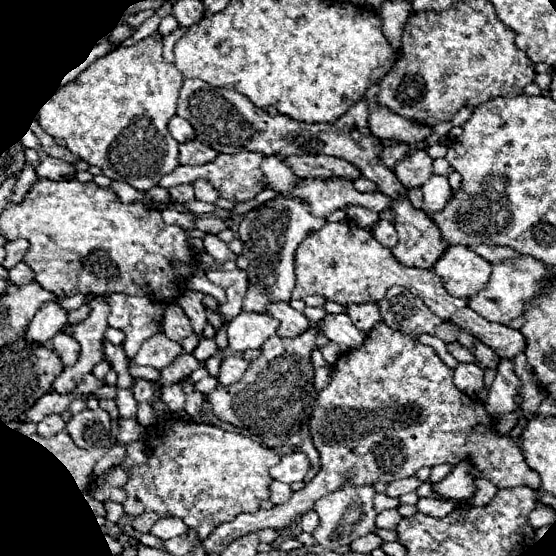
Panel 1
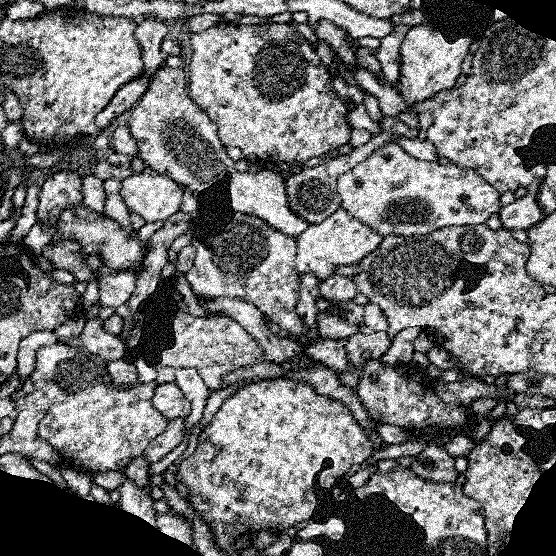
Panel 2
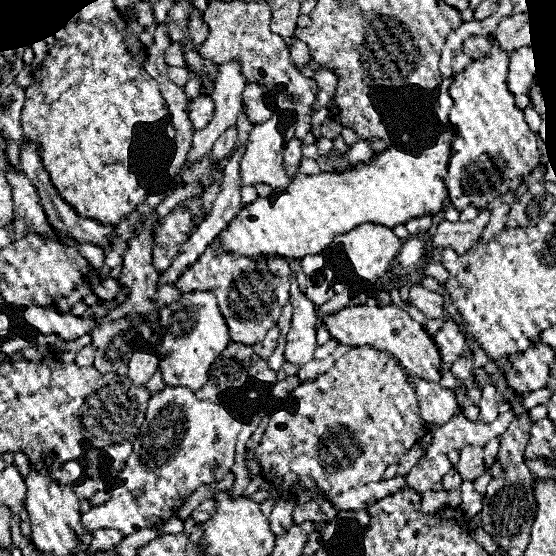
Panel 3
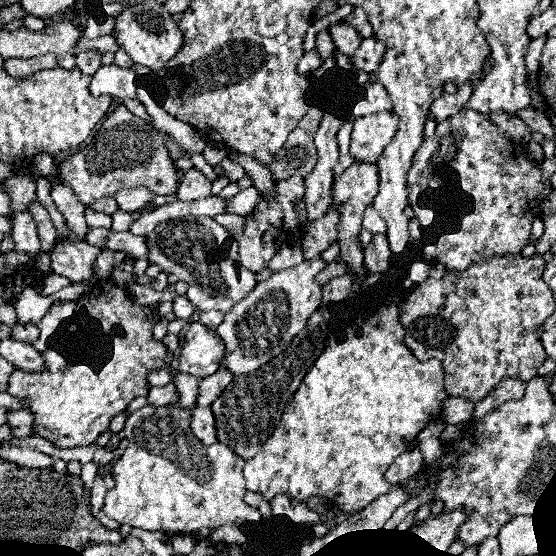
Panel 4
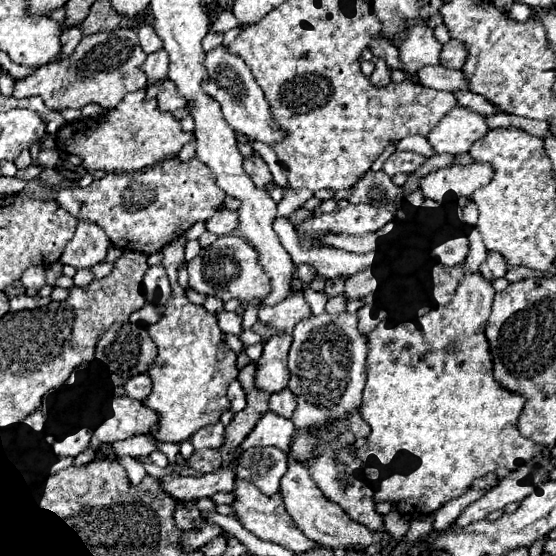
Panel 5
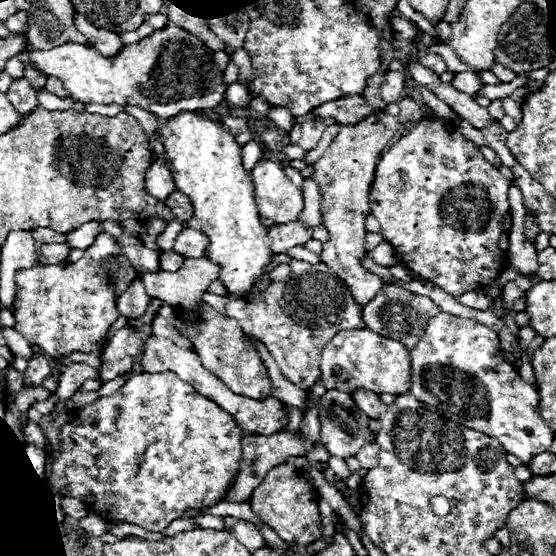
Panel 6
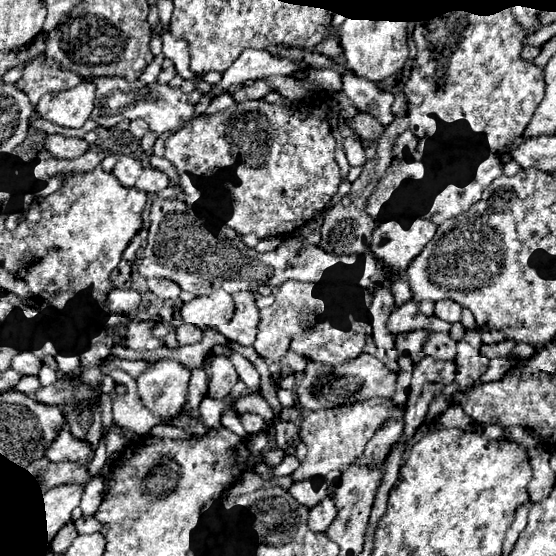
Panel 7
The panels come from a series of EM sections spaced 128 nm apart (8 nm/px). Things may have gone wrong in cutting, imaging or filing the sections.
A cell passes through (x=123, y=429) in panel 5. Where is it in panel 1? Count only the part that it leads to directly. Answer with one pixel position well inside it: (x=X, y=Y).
(x=48, y=320)

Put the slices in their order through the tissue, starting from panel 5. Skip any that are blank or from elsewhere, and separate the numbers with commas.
5, 4, 1, 7, 2, 6, 3

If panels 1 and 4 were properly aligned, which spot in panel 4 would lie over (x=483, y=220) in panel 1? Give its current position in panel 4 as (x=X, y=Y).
(x=406, y=179)

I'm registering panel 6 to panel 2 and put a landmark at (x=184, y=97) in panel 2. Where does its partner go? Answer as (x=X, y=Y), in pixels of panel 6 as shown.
(x=380, y=155)

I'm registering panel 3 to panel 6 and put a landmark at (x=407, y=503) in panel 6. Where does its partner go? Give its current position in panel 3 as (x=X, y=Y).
(x=48, y=393)

